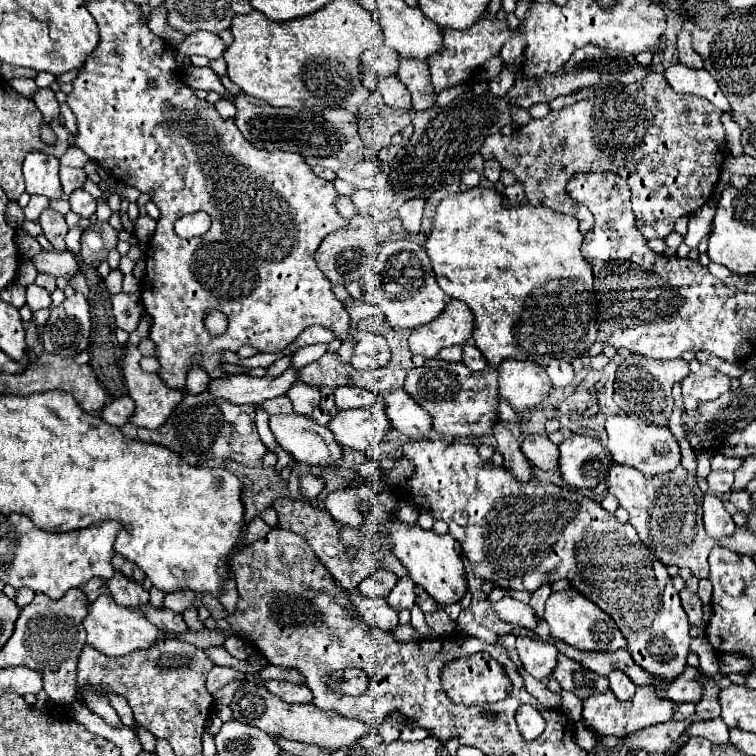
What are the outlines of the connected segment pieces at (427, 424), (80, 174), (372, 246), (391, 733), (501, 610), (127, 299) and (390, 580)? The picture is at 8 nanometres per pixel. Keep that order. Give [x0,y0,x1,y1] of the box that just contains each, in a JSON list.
[[380,388,432,438],[60,166,86,198],[316,214,390,284],[380,712,404,742],[492,596,540,630],[112,294,144,332],[358,570,396,598]]

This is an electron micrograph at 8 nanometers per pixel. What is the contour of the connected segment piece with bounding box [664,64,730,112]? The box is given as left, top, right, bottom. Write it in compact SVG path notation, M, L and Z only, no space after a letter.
M674 64L664 70L664 78L670 84L672 90L682 94L696 94L700 98L710 100L714 106L718 106L722 112L730 110L730 104L726 96L722 94L716 80L706 70L692 70L682 64Z

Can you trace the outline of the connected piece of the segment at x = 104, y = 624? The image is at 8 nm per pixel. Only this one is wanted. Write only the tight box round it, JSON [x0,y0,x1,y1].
[84,596,158,656]

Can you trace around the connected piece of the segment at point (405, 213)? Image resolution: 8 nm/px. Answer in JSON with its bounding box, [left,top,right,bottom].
[398,198,424,232]

